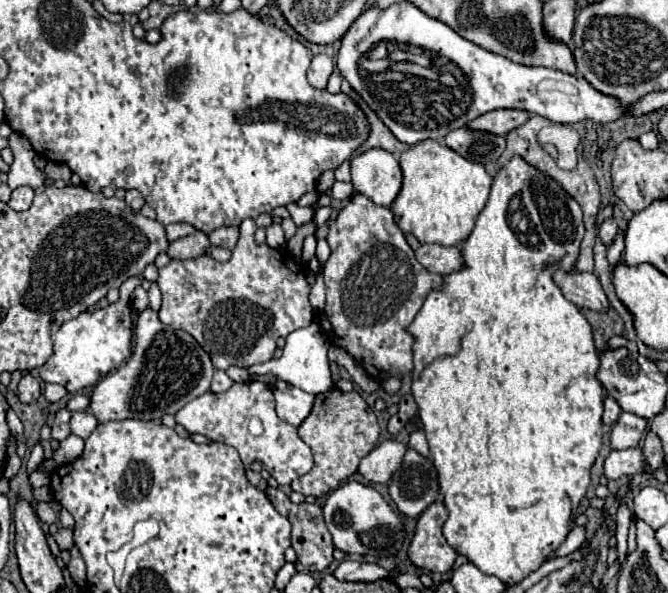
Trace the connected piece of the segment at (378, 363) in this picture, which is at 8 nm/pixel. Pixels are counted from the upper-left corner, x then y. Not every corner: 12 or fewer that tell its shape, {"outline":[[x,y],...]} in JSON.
{"outline":[[389,208],[331,222],[321,326],[383,382],[413,370],[413,322],[443,278]]}

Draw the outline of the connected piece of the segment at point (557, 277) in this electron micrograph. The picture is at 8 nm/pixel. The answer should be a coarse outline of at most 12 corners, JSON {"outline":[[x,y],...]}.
{"outline":[[555,270],[553,282],[579,308],[609,308],[597,276]]}

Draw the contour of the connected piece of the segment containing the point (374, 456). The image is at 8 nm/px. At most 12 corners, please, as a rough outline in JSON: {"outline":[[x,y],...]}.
{"outline":[[381,442],[359,462],[369,482],[387,484],[407,446]]}

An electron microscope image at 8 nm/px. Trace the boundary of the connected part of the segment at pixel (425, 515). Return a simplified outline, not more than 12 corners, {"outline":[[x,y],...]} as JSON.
{"outline":[[447,508],[417,520],[407,558],[427,574],[449,572],[457,552],[441,534]]}

